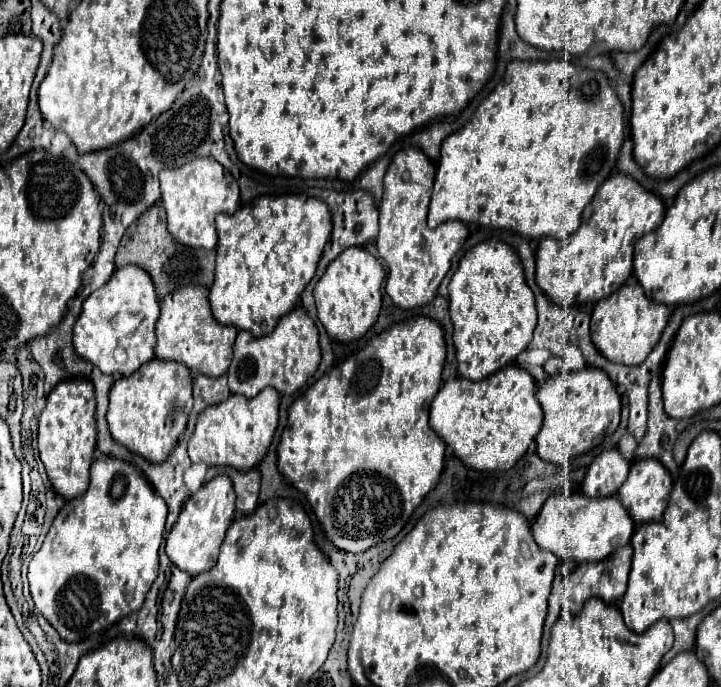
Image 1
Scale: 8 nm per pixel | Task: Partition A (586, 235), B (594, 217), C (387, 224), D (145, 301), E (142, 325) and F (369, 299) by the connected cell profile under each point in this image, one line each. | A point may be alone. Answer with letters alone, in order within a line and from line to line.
A B
C
D E
F

